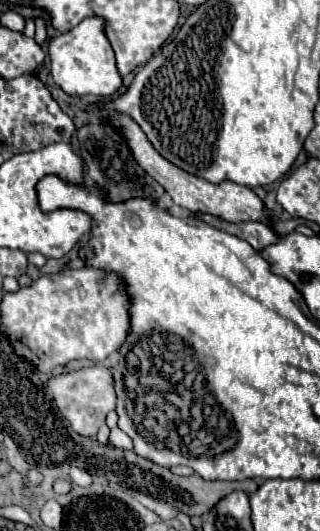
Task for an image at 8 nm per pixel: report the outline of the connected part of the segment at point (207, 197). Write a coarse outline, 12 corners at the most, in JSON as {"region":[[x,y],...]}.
{"region":[[122,114],[136,162],[192,214],[272,224],[248,186],[210,184],[164,160],[140,126]]}

